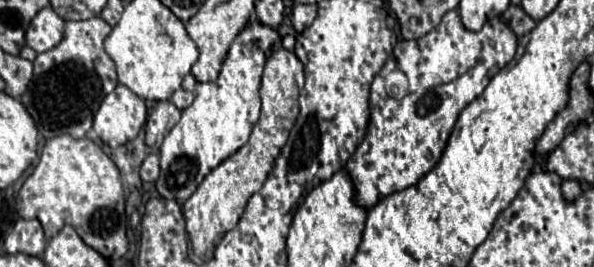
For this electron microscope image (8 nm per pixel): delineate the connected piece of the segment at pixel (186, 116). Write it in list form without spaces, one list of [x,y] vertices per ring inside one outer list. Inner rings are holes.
[[[252,21],[232,43],[228,57],[216,81],[196,83],[196,99],[182,111],[180,121],[164,137],[160,147],[160,177],[156,191],[164,199],[186,201],[202,179],[226,157],[236,153],[250,137],[260,117],[260,77],[266,63],[266,51],[278,43],[278,33]]]

